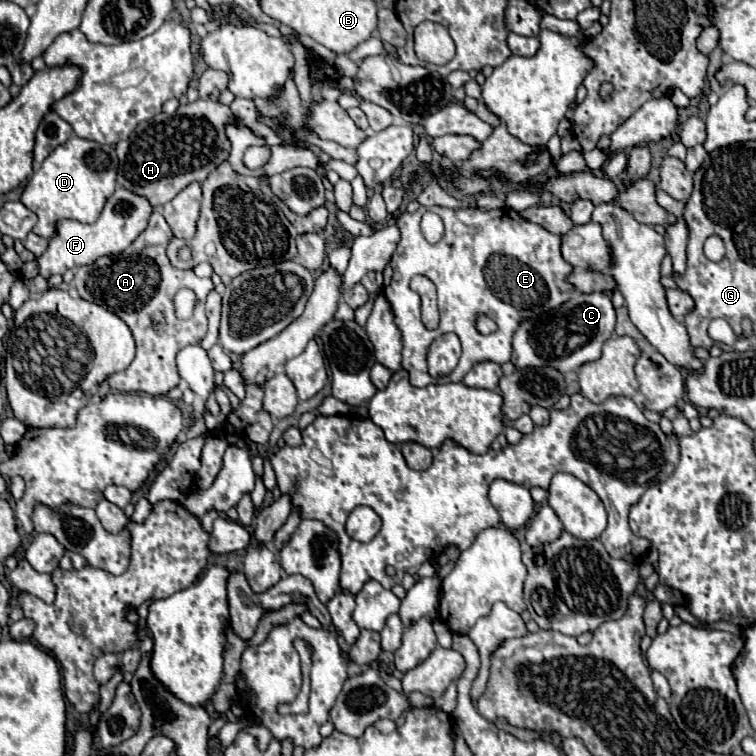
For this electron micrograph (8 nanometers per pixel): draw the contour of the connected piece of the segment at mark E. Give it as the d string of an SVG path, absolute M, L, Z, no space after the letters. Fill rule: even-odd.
M421 206L413 214L401 212L397 226L401 230L401 242L397 244L387 270L383 270L383 292L391 302L395 322L403 334L403 368L409 372L413 386L461 382L477 362L507 362L511 358L511 336L519 326L519 320L539 316L563 304L575 292L575 288L565 282L565 276L573 268L559 252L561 236L547 232L539 224L523 220L511 208L481 212L479 208L451 210L441 206ZM427 210L439 214L445 224L445 234L437 244L429 244L419 226L421 216ZM415 274L427 276L437 286L437 304L441 314L437 330L429 330L421 322L421 298L409 288L409 280ZM481 314L497 322L499 328L495 334L483 336L477 328L465 328L465 318L473 322ZM447 332L455 332L459 336L463 354L459 366L449 374L449 378L435 380L427 374L425 356L429 344Z

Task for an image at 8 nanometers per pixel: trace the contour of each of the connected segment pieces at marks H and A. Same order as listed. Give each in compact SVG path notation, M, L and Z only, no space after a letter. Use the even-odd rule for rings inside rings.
M195 100L179 106L173 116L159 114L135 128L135 132L117 144L119 172L117 184L161 208L191 180L203 182L229 156L225 124L235 120L229 106L215 100Z
M155 210L149 218L147 228L137 236L137 240L121 254L109 258L103 256L91 266L77 268L75 288L83 300L93 298L95 304L117 314L133 332L137 354L135 360L121 372L109 376L111 388L119 392L147 392L151 396L165 396L171 388L179 386L179 372L175 366L175 354L185 344L199 344L207 332L205 298L213 290L209 278L199 278L191 270L177 270L165 256L167 248L167 226L165 218ZM179 288L191 288L197 294L199 306L193 318L179 320L173 310L173 294Z

